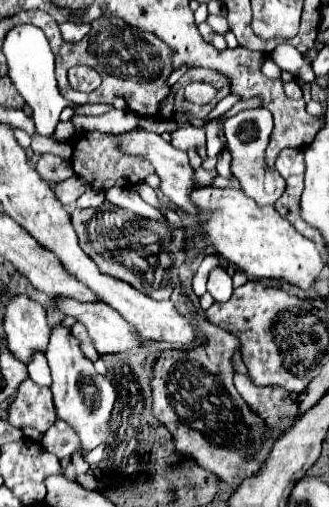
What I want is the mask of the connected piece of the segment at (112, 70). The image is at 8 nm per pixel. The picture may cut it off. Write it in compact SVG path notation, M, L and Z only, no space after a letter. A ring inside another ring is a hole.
M102 16L92 22L92 30L80 42L64 42L58 30L58 22L50 18L50 28L42 26L48 34L48 42L56 56L56 80L58 88L64 88L64 98L72 104L110 104L114 108L130 110L136 116L156 116L160 104L170 96L170 86L166 86L172 74L172 48L162 44L162 40L150 32L142 32L124 24L116 16ZM86 64L92 66L104 84L104 94L84 94L70 86L66 72L70 66Z

